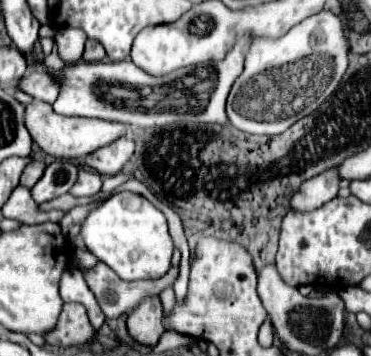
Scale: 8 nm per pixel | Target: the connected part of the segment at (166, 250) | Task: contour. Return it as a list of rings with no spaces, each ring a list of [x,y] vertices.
[[[118,192],[88,212],[80,224],[84,246],[122,280],[160,278],[168,272],[172,260],[172,238],[164,214],[144,196],[134,192]]]

